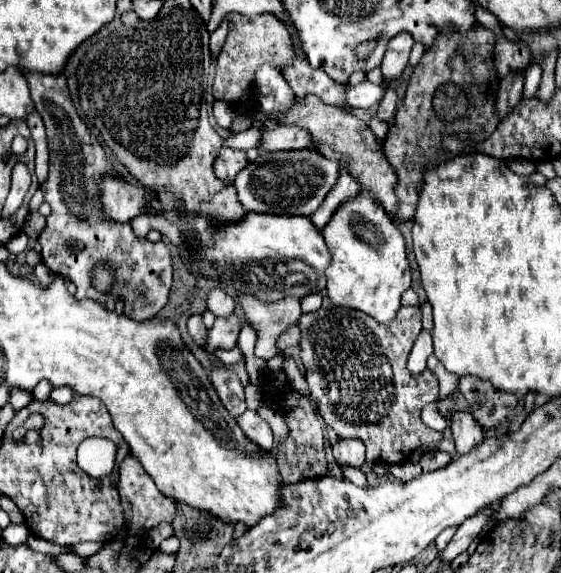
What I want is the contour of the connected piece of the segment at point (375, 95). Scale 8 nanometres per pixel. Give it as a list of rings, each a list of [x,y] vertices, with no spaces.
[[[363,81],[359,85],[347,85],[345,87],[345,103],[353,107],[369,109],[377,105],[385,95],[385,85],[373,85],[371,81]]]

